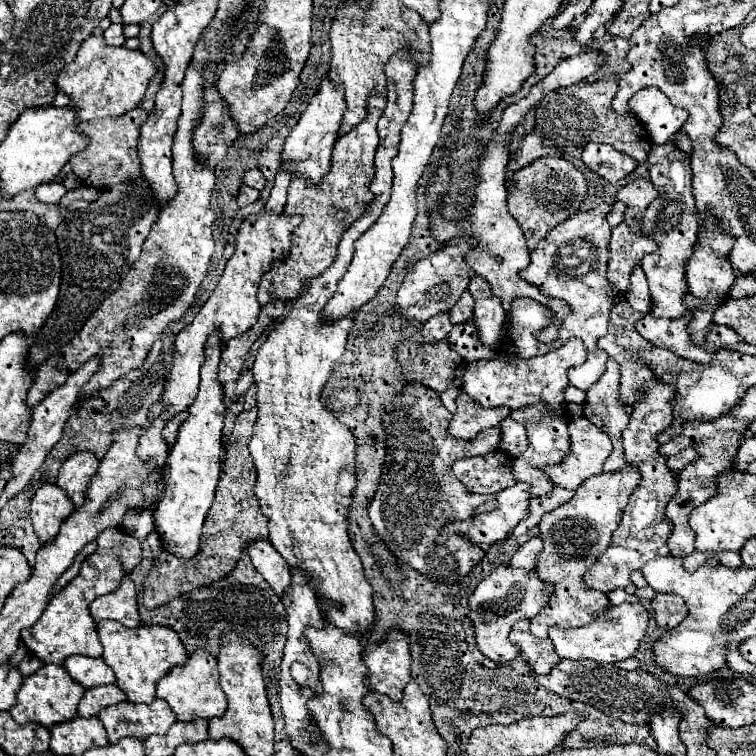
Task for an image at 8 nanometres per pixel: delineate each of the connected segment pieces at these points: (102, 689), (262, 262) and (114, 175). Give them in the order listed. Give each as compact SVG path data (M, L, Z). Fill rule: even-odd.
M116 684L88 688L84 692L84 698L78 704L78 716L84 716L84 718L98 716L100 710L114 706L118 702L124 702L124 700L126 700L126 694Z
M266 208L258 214L248 216L240 226L240 232L236 236L236 252L228 260L226 270L224 270L216 290L212 292L208 302L202 306L202 310L196 314L194 322L178 332L176 342L174 342L172 366L170 366L170 374L166 380L168 384L166 384L164 394L160 398L160 402L164 404L164 410L160 412L160 416L156 416L156 420L150 422L150 426L142 432L142 436L138 440L138 458L142 458L142 462L154 460L158 472L164 468L166 458L168 458L168 444L162 436L162 428L166 426L166 420L170 416L186 410L196 396L198 382L200 382L200 366L202 366L208 336L212 332L218 332L220 344L226 346L228 340L246 334L256 324L256 318L260 314L260 306L256 300L258 284L260 284L262 276L266 272L270 272L270 268L276 260L284 260L288 256L290 244L292 244L290 238L292 238L292 232L298 222L300 222L300 216L274 214L274 212L268 212Z
M134 108L118 118L102 118L102 120L90 120L90 122L80 122L78 128L82 134L90 136L90 144L74 154L70 158L72 172L88 186L106 190L114 184L132 180L140 176L140 158L136 152L138 140L140 140L140 126L146 122L148 114L142 108Z

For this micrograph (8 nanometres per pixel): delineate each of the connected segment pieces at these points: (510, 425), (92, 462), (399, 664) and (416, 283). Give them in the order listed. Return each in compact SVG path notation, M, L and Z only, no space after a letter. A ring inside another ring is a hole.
M506 416L500 422L500 448L504 452L508 452L510 456L518 458L526 446L528 446L528 438L526 438L526 428L520 422L514 422L512 416Z
M78 452L62 464L56 484L66 492L70 502L76 508L80 508L86 500L88 484L96 472L98 472L98 460L90 452Z
M393 630L382 644L365 646L364 662L368 666L366 684L370 692L390 696L394 702L402 700L402 688L410 680L410 642L404 630Z
M446 246L446 248L430 254L428 264L424 258L424 260L416 262L414 268L406 274L406 278L398 290L398 300L396 300L398 316L404 316L410 322L426 322L436 314L448 312L458 302L458 298L468 288L468 282L474 276L476 276L474 270L468 268L468 264L464 262L464 250L460 250L458 246ZM432 258L436 264L430 262Z

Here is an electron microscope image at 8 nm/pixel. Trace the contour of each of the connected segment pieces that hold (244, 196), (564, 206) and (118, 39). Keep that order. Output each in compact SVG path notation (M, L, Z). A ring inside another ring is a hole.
M242 184L242 186L240 186L240 194L238 194L238 206L252 204L252 202L256 202L258 198L260 198L260 192L258 192L258 190L254 190L254 188L246 186L246 184Z
M544 156L534 164L514 172L510 176L508 192L508 212L520 224L528 242L528 250L532 252L536 244L550 232L550 228L566 222L584 206L584 202L588 200L588 182L582 170L578 170L568 160L558 156Z
M112 24L108 30L104 30L104 40L112 46L122 46L126 42L124 38L124 32L122 32L122 26L120 24Z

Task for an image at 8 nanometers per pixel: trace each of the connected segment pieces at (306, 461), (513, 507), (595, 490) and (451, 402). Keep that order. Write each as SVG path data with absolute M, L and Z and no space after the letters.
M400 50L386 64L388 104L378 122L380 146L376 152L376 176L370 184L376 198L366 214L344 232L334 264L316 280L310 280L310 288L294 300L288 318L270 332L252 366L254 384L258 386L258 420L248 448L258 472L254 494L260 502L260 512L268 516L268 540L290 566L302 568L312 576L310 586L316 596L326 596L340 604L340 608L330 608L326 616L344 632L372 628L374 604L372 586L366 582L362 562L348 538L348 512L356 488L356 440L350 428L334 418L320 398L322 386L332 376L332 364L344 354L352 320L342 318L338 324L324 324L320 322L320 310L334 296L340 278L346 274L352 262L354 242L378 220L390 200L394 176L390 160L398 152L400 130L412 112L414 76L416 64L410 62L408 50Z
M516 482L514 488L502 490L498 496L498 510L472 516L464 522L448 524L448 534L462 534L474 544L498 544L504 542L510 532L528 516L530 486Z
M626 464L622 472L598 474L588 478L574 496L556 508L554 512L546 514L540 522L540 536L544 540L544 550L538 556L536 572L542 580L552 582L556 592L552 594L550 602L544 610L530 620L530 630L536 638L548 638L548 628L578 628L594 620L602 610L610 608L606 594L594 592L584 584L584 570L588 570L598 554L602 554L610 546L610 538L620 524L620 516L624 506L628 504L630 492L640 484L640 472Z
M449 388L448 390L439 394L443 406L452 414L456 412L455 400L460 394L460 391L461 390L458 388Z

